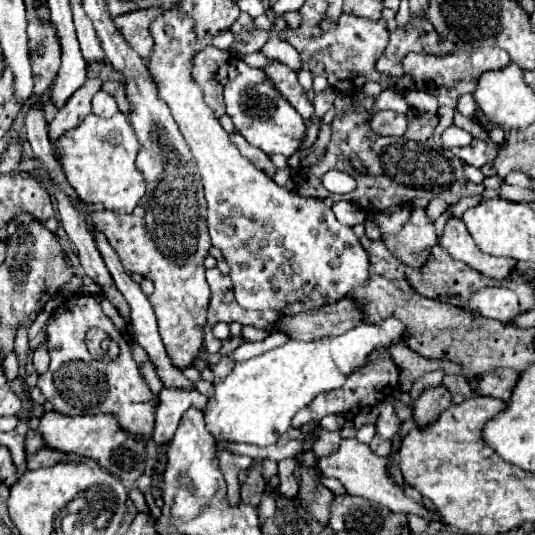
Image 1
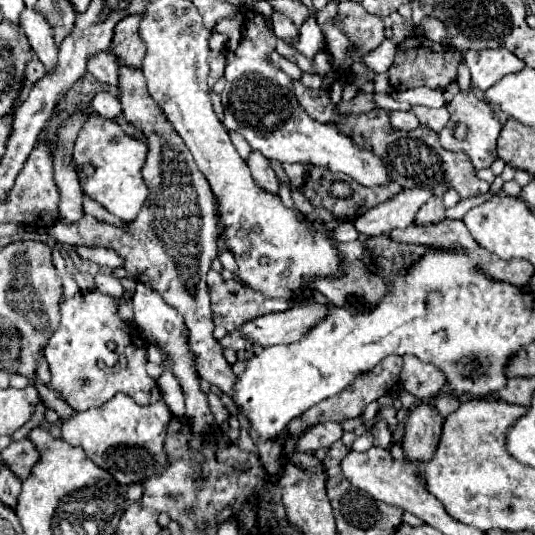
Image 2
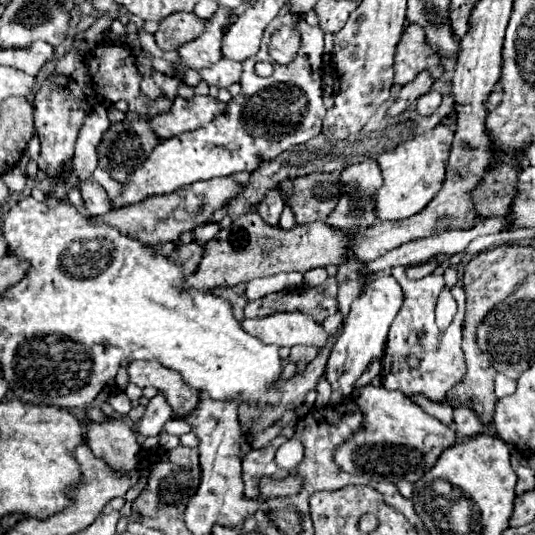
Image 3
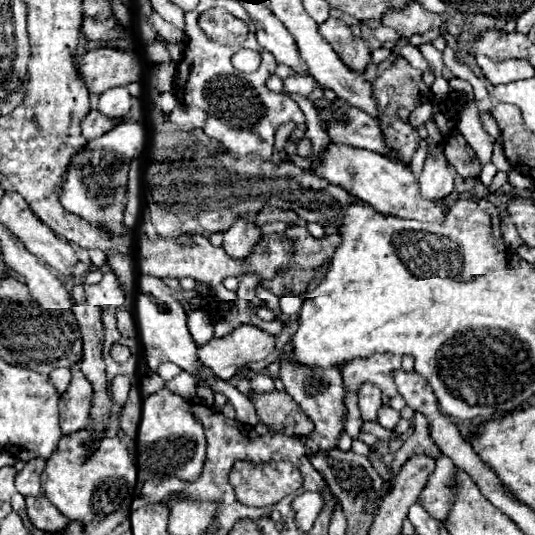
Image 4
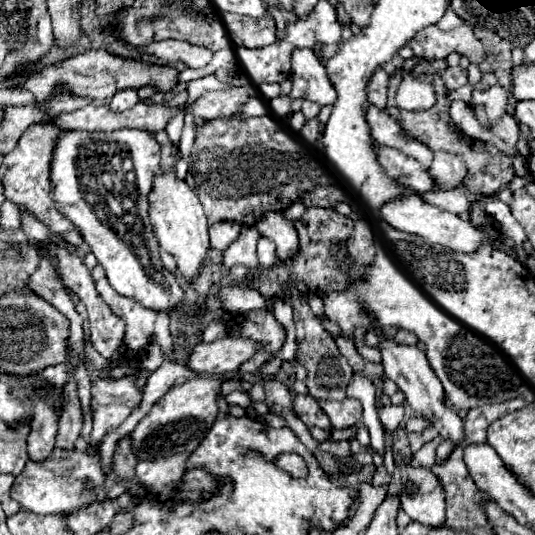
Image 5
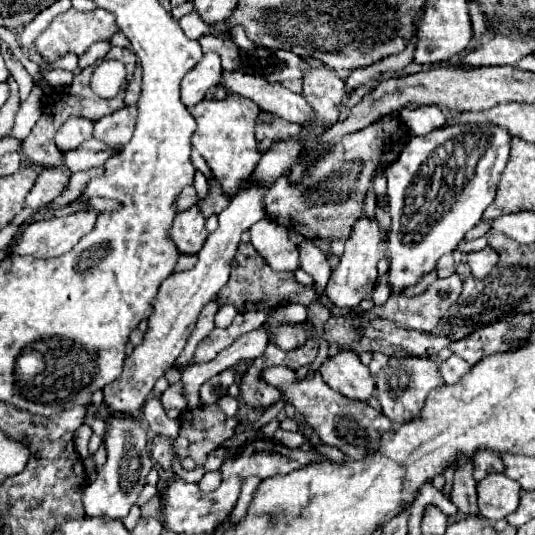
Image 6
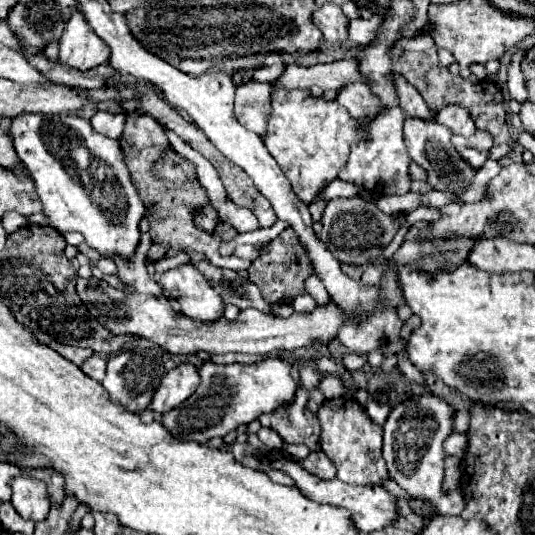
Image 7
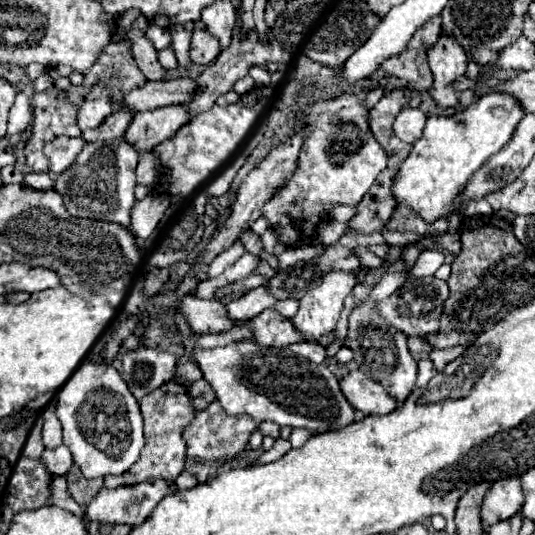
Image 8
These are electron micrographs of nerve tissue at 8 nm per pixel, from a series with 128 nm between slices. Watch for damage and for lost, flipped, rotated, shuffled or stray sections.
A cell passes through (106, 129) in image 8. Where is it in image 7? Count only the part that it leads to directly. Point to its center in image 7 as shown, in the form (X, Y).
(413, 104)

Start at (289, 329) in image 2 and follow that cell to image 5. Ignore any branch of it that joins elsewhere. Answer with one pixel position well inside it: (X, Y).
(224, 356)

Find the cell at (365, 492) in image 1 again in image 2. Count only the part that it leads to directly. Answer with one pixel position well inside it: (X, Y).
(399, 484)

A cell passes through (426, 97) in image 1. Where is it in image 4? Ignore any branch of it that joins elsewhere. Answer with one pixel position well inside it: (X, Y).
(325, 66)

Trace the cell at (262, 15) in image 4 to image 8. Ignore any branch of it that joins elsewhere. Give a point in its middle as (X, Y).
(147, 130)

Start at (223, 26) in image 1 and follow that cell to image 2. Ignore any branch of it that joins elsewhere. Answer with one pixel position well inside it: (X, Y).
(212, 11)

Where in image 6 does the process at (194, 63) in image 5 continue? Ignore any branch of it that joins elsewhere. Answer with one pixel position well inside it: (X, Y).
(444, 30)

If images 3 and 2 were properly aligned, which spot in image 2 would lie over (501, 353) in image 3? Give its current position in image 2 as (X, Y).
(20, 355)

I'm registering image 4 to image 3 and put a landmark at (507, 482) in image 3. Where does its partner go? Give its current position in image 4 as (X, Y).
(52, 474)

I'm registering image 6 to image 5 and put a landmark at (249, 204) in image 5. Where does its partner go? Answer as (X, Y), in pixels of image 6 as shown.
(303, 220)

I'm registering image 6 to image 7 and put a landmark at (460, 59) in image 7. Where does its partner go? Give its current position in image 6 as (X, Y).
(74, 59)

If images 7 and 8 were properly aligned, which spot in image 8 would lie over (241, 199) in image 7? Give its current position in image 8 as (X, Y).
(278, 189)

